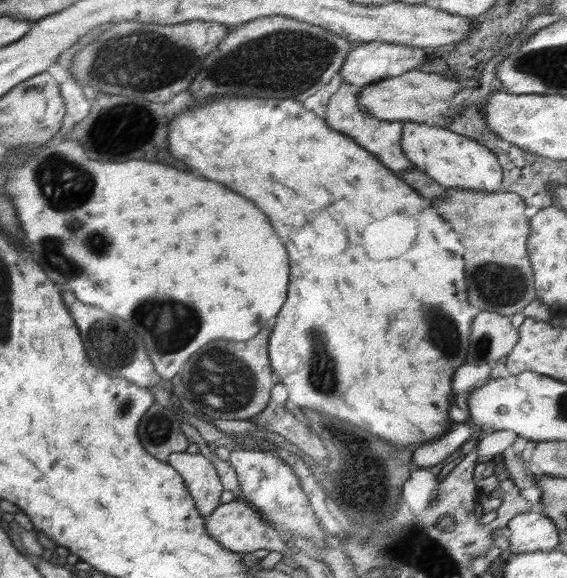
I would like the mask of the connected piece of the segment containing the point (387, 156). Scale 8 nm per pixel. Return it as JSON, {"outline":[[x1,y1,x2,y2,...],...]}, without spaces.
{"outline":[[342,81,339,89,334,91,325,105,327,124,334,131,346,134,354,141,358,141,358,145,367,149,392,172,400,173,415,168,415,165,404,155,400,145,403,125,397,121,382,121,378,117,368,115,360,107,360,93,361,87]]}

